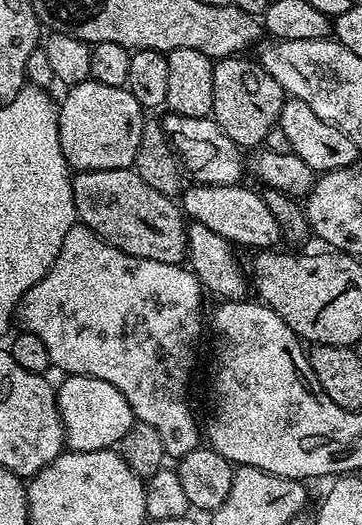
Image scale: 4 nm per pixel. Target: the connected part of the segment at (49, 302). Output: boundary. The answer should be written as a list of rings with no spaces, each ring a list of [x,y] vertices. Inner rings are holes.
[[[75,224],[67,232],[64,242],[60,245],[59,255],[55,257],[51,267],[42,279],[36,284],[32,284],[22,299],[18,302],[16,311],[17,325],[27,334],[40,336],[44,348],[48,348],[51,367],[59,366],[63,375],[87,374],[96,380],[108,380],[112,388],[120,388],[124,400],[132,408],[135,419],[144,424],[150,424],[159,433],[160,440],[163,441],[165,453],[171,459],[177,460],[184,457],[188,452],[199,449],[198,442],[198,422],[194,419],[194,410],[190,407],[190,373],[194,370],[194,345],[198,342],[198,337],[202,334],[202,298],[204,291],[202,285],[198,283],[198,277],[185,265],[160,264],[160,260],[144,260],[131,254],[126,254],[123,250],[118,250],[112,244],[108,244],[102,238],[98,238],[88,227]]]

